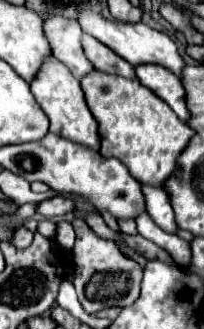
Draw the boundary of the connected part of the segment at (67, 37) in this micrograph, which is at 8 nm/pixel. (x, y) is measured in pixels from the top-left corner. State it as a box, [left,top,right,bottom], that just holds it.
[44,17,96,79]

